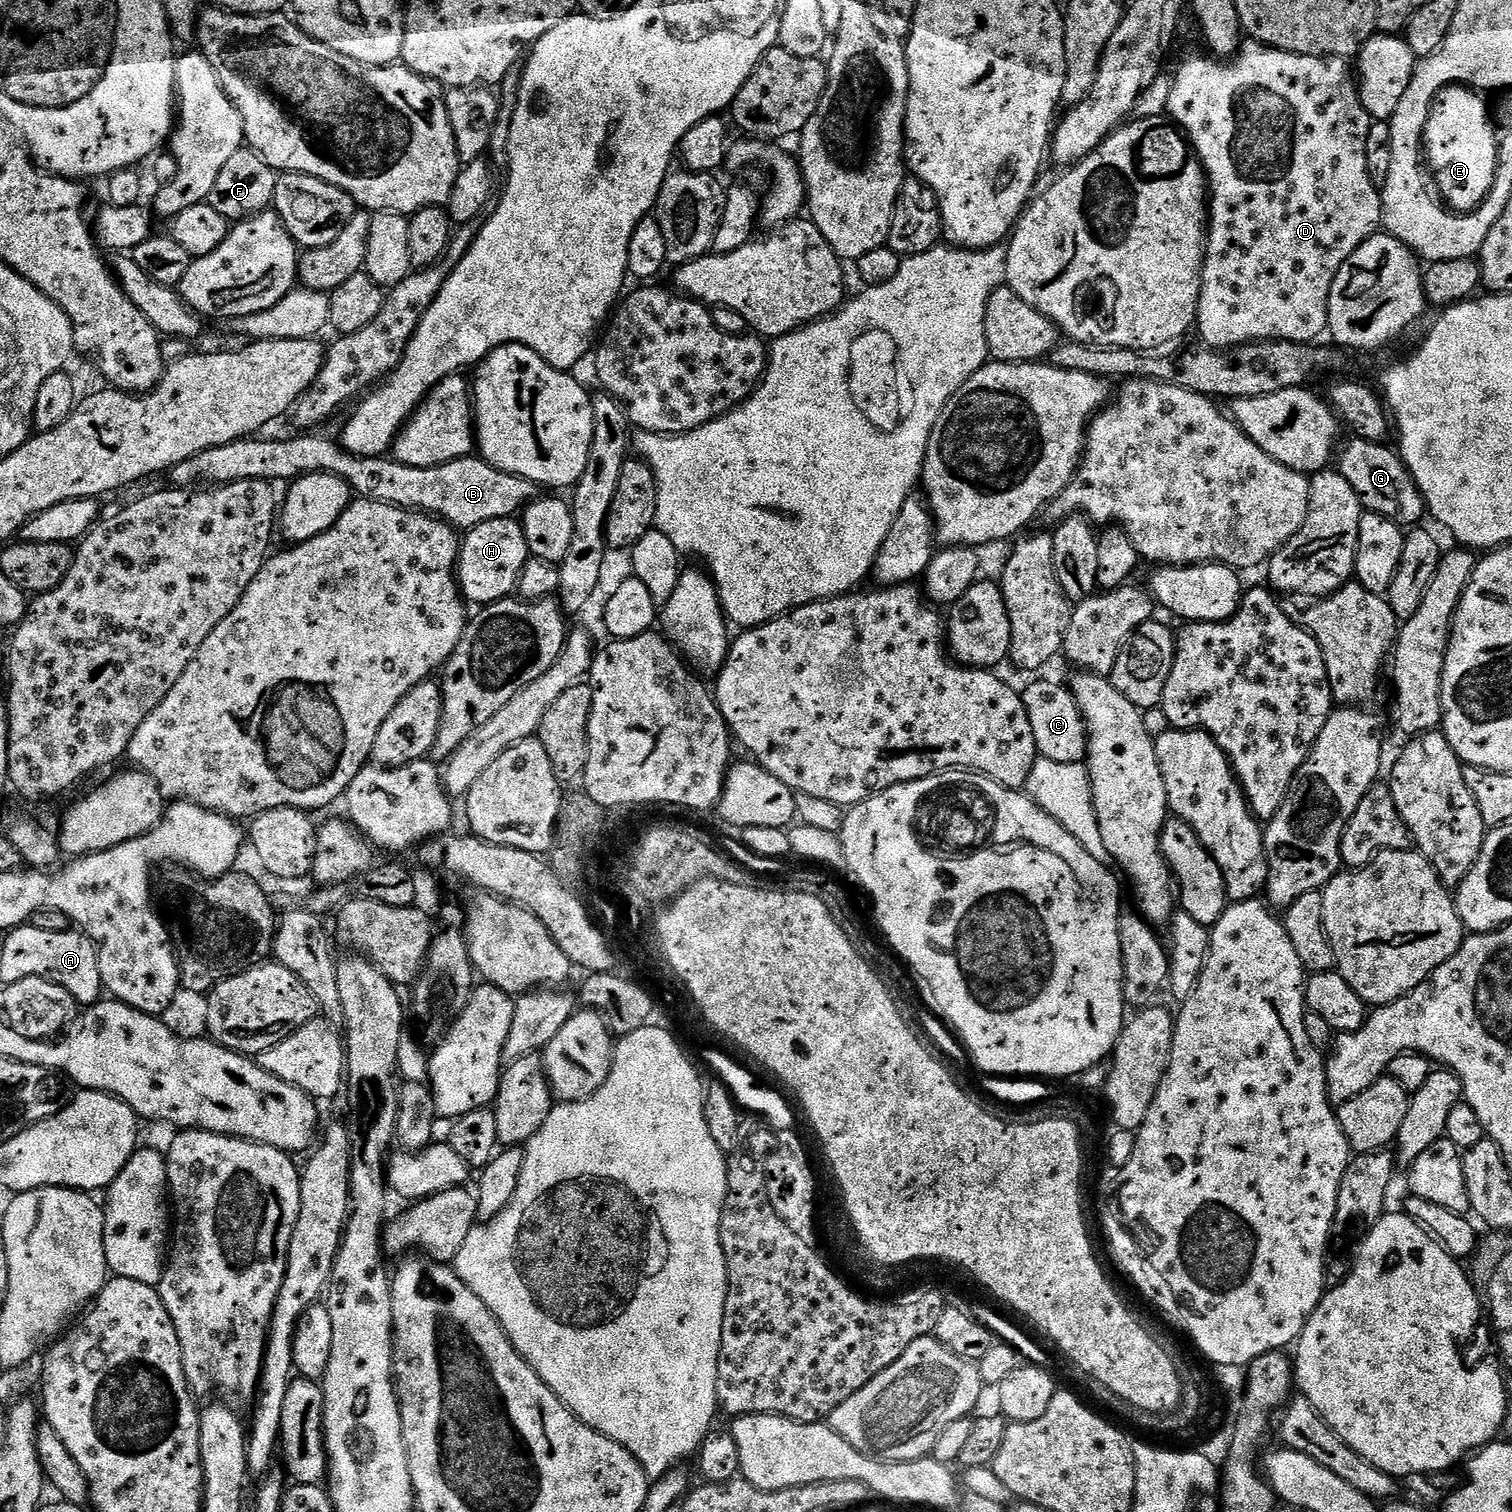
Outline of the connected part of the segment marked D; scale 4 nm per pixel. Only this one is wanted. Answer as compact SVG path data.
M1248 38L1236 49L1234 55L1227 62L1221 62L1211 55L1192 56L1189 60L1184 60L1176 68L1176 77L1172 80L1172 89L1168 92L1168 112L1167 115L1178 125L1181 132L1184 133L1191 149L1200 160L1200 165L1204 167L1204 175L1209 190L1208 197L1208 222L1206 225L1206 243L1204 246L1204 269L1200 275L1200 308L1196 311L1196 324L1198 332L1200 328L1199 339L1210 348L1233 348L1239 344L1250 344L1258 340L1289 340L1295 344L1310 344L1321 339L1320 335L1325 335L1328 326L1328 303L1330 302L1330 290L1334 286L1334 278L1338 278L1338 270L1362 246L1371 236L1377 235L1381 231L1382 221L1384 219L1384 201L1382 199L1381 189L1376 188L1370 180L1366 168L1366 140L1370 134L1373 123L1372 116L1362 106L1360 101L1360 90L1357 81L1348 73L1349 61L1342 56L1303 56L1297 52L1284 52L1280 48L1270 48L1266 44L1260 44L1257 40Z

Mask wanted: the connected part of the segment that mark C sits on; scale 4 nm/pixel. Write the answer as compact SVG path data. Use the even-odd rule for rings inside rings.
M1033 679L1022 688L1026 714L1034 730L1037 753L1050 762L1084 764L1088 759L1088 727L1071 687Z

